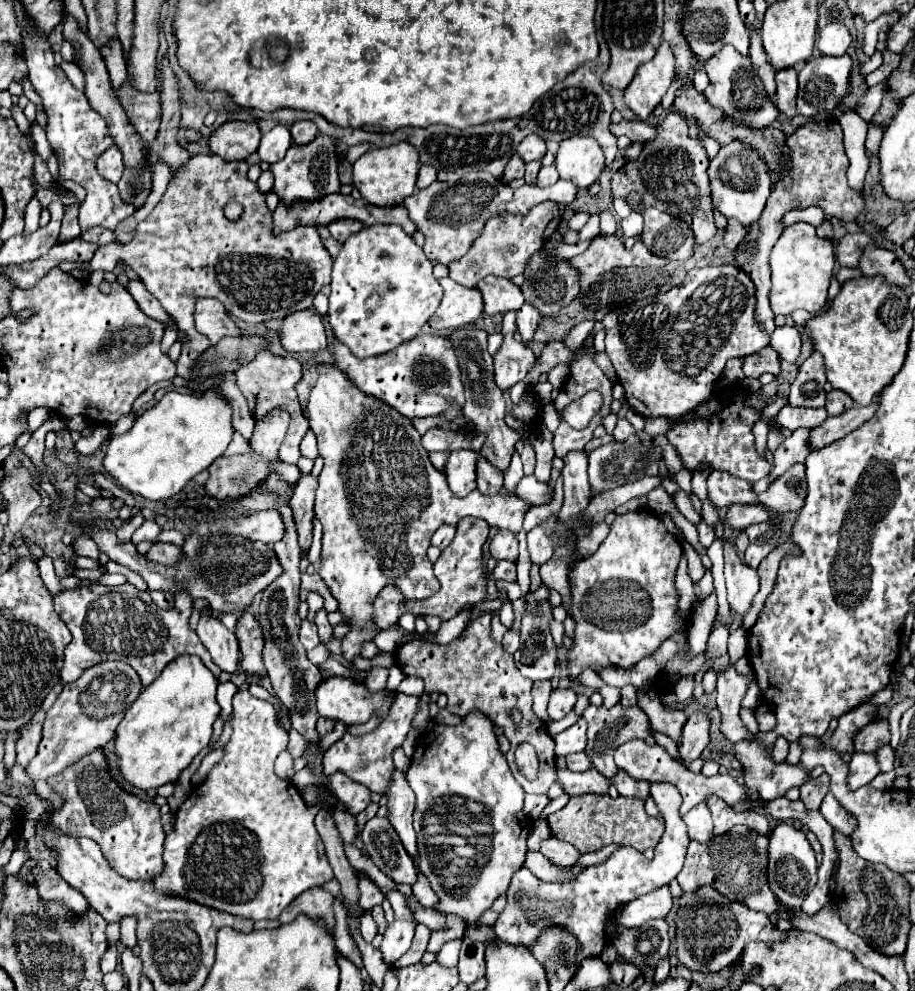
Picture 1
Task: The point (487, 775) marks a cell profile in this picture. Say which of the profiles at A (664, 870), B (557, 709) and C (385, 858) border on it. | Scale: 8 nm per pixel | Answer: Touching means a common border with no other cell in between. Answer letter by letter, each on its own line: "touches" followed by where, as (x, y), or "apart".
A: touches (510, 880)
B: apart
C: touches (418, 865)

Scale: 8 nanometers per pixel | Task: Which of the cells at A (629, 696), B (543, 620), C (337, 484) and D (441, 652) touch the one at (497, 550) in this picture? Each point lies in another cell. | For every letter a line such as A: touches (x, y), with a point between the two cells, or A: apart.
A: apart
B: apart
C: touches (508, 529)
D: apart

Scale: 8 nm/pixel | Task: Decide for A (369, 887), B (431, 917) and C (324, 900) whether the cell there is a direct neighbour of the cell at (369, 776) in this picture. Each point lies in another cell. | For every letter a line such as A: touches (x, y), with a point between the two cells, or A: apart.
A: apart
B: apart
C: apart

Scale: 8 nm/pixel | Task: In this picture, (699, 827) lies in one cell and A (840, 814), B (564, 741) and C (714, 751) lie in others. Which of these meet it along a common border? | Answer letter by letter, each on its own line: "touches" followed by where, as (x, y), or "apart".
A: apart
B: apart
C: apart

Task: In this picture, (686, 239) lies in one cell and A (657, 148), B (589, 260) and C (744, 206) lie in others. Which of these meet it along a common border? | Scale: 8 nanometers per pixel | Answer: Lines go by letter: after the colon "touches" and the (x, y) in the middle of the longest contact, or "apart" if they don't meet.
A: touches (675, 217)
B: touches (651, 252)
C: apart

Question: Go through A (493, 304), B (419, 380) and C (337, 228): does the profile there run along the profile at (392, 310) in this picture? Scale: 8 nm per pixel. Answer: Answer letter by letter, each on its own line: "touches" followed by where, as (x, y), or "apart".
A: apart
B: touches (371, 355)
C: touches (354, 233)

